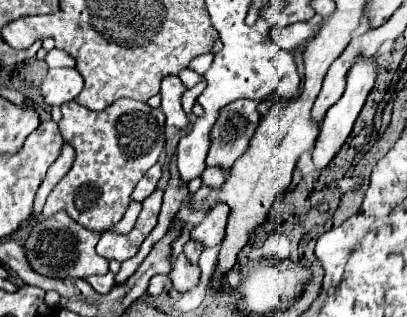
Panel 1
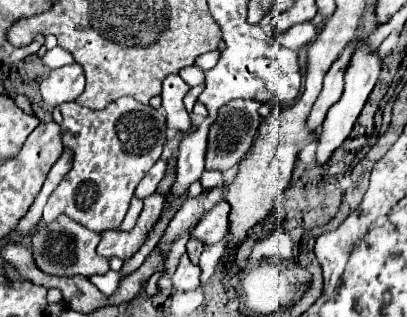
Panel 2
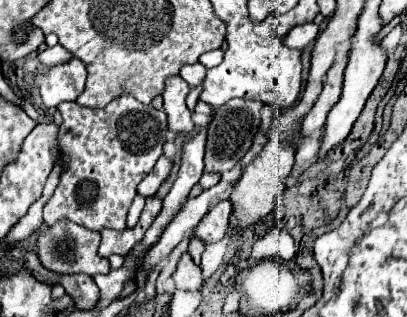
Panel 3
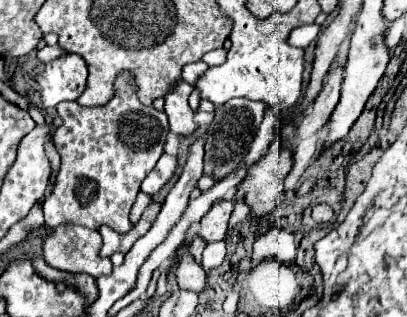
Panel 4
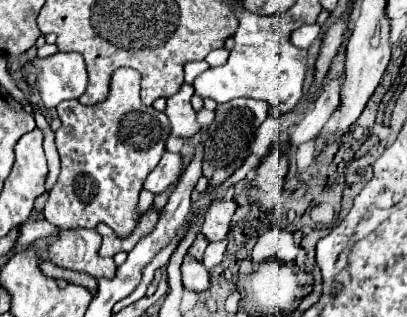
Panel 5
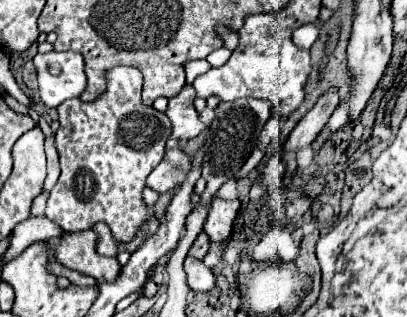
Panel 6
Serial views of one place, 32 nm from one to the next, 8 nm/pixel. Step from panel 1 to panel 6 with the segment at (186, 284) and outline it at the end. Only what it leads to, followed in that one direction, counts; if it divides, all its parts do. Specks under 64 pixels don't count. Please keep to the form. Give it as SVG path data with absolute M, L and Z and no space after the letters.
M186 256L184 268L188 274L188 286L196 292L210 292L216 286L216 276L214 272L202 262L192 256Z

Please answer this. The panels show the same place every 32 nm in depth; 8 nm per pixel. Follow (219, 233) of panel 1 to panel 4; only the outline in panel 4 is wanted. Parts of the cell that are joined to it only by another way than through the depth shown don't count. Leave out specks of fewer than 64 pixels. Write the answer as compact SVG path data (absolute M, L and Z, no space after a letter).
M214 202L212 208L208 210L208 214L200 220L200 230L198 234L206 240L206 242L218 242L224 240L226 230L228 230L228 220L232 216L234 210L234 202Z

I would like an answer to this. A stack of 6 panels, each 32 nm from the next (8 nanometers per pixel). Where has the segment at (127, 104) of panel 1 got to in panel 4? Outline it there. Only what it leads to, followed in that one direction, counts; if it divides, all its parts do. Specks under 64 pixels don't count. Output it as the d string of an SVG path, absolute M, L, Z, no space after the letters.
M126 78L116 80L116 94L108 104L86 108L77 101L56 106L62 126L54 132L62 168L54 190L44 202L48 224L78 224L96 230L106 224L118 234L130 232L130 210L140 192L140 184L164 154L168 118L154 106L144 106L136 96L136 84Z

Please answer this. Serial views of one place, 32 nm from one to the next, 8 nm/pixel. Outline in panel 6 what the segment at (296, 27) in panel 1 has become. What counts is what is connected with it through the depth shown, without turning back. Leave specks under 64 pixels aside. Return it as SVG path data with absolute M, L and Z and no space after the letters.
M312 24L298 28L298 30L294 32L294 36L292 36L294 44L296 44L298 48L306 48L306 50L312 48L312 44L316 42L316 38L318 38L318 30L316 30Z

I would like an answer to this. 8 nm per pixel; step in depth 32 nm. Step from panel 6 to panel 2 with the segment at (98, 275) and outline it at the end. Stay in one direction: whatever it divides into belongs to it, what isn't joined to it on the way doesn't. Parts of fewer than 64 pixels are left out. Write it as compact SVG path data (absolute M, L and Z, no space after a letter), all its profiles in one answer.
M58 216L52 224L40 222L34 230L32 238L32 252L36 258L36 264L40 270L56 276L94 276L94 274L106 274L110 270L108 260L96 254L96 246L100 242L100 234L88 232L84 234L84 226L76 224L68 216Z

